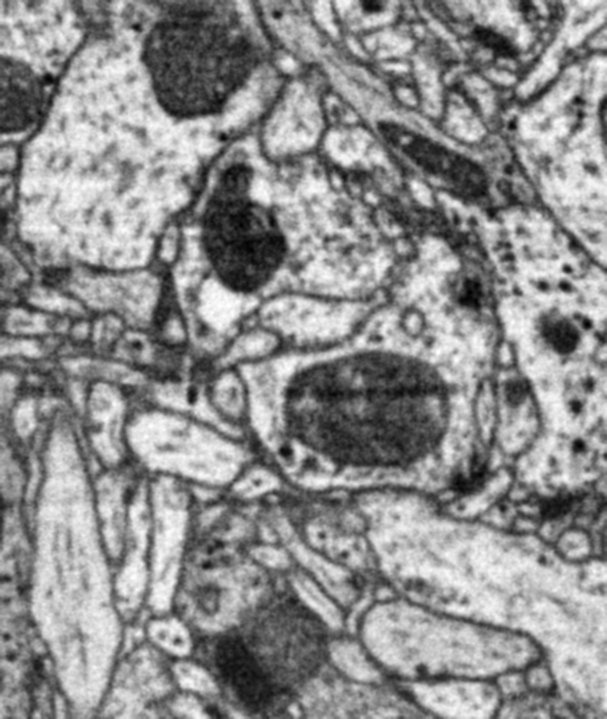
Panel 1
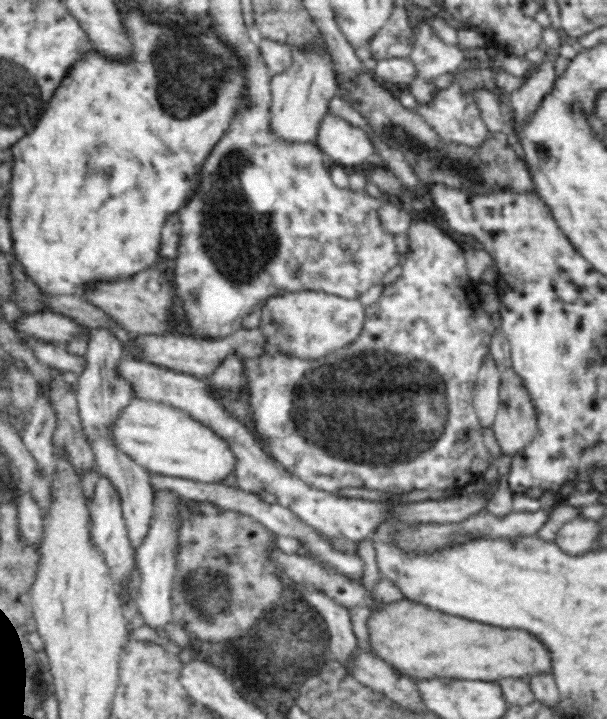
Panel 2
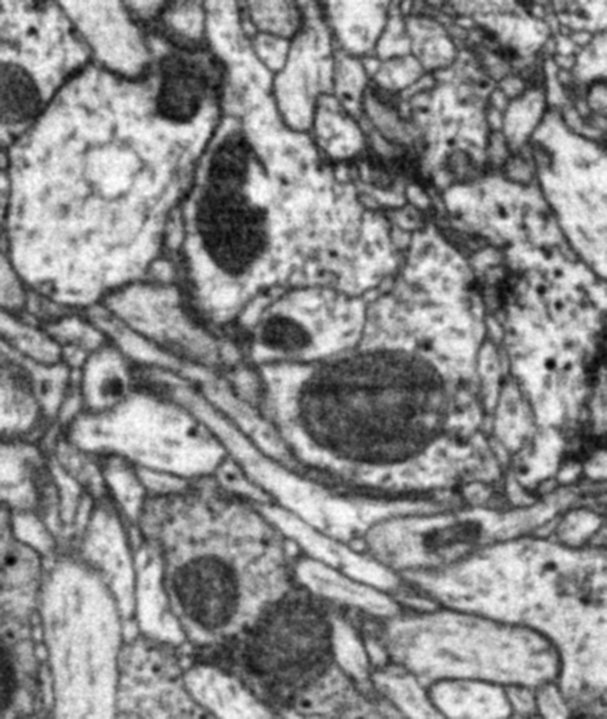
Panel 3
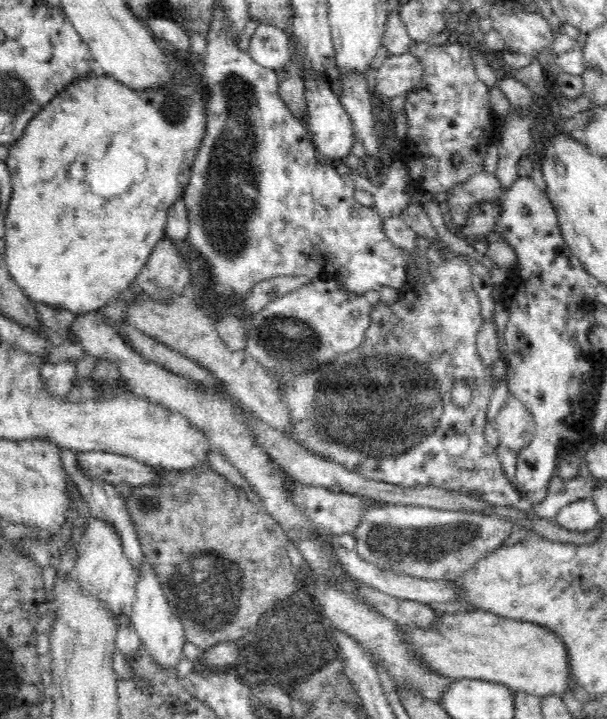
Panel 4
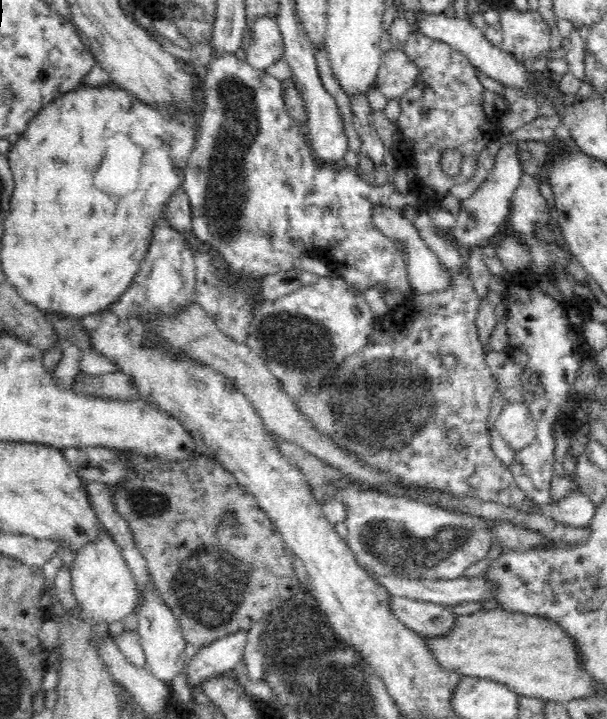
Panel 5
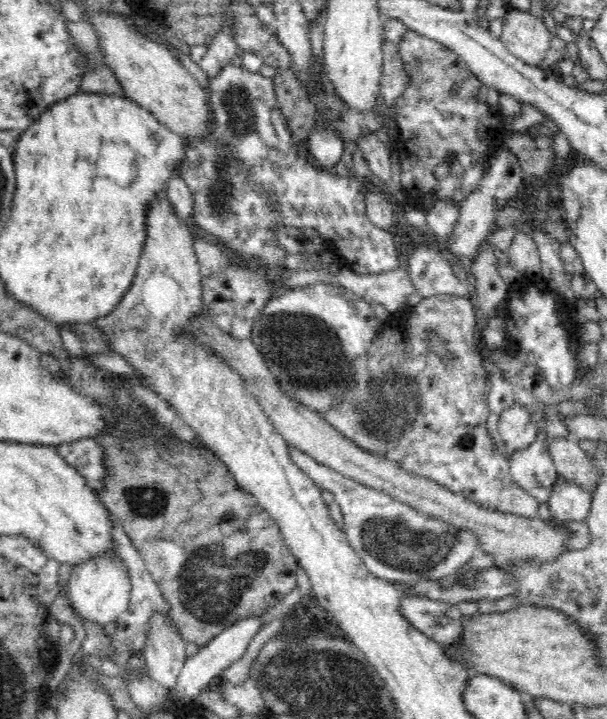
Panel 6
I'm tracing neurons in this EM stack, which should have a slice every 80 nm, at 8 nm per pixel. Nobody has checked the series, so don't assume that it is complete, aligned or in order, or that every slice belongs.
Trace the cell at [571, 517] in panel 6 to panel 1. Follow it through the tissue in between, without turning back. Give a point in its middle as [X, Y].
[575, 545]

